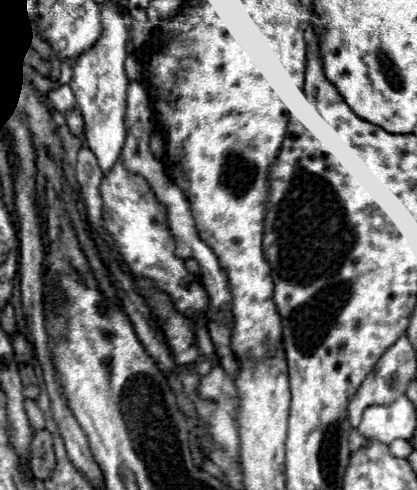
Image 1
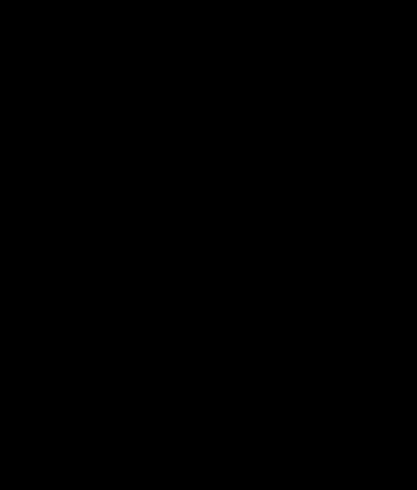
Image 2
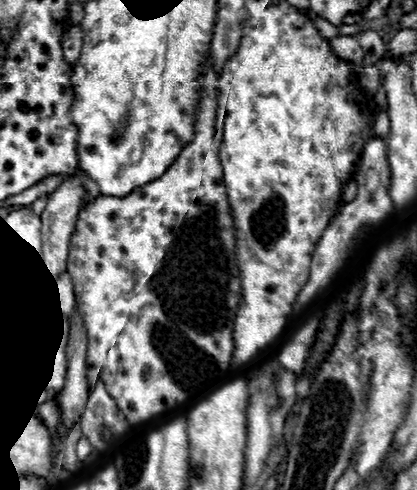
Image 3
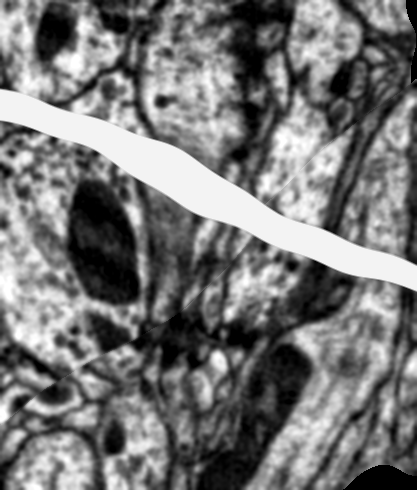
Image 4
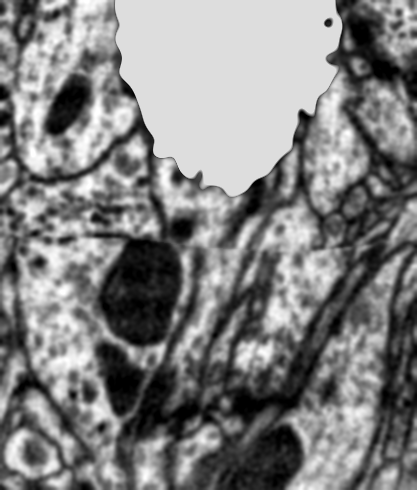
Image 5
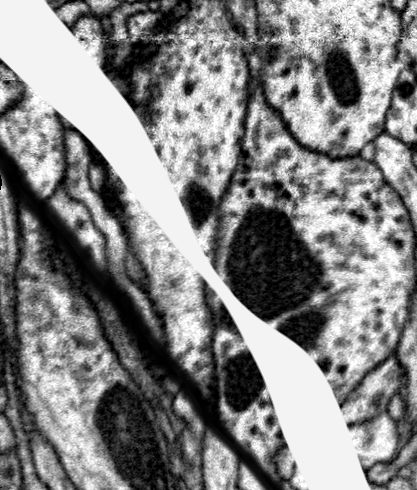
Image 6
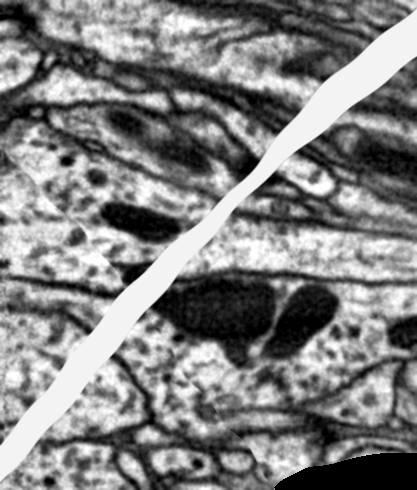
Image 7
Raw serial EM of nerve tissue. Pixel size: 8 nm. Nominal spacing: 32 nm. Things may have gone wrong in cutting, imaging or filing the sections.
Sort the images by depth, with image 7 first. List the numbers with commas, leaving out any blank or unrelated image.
7, 3, 1, 6, 5, 4

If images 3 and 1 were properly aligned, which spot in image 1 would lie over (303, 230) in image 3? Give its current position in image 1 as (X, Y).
(199, 188)

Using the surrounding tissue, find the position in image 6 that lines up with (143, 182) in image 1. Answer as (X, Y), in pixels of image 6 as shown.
(82, 210)

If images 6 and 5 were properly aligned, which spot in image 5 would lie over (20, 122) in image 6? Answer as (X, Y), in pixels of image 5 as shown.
(345, 143)

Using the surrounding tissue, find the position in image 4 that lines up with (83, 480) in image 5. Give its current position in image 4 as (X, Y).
(109, 410)

